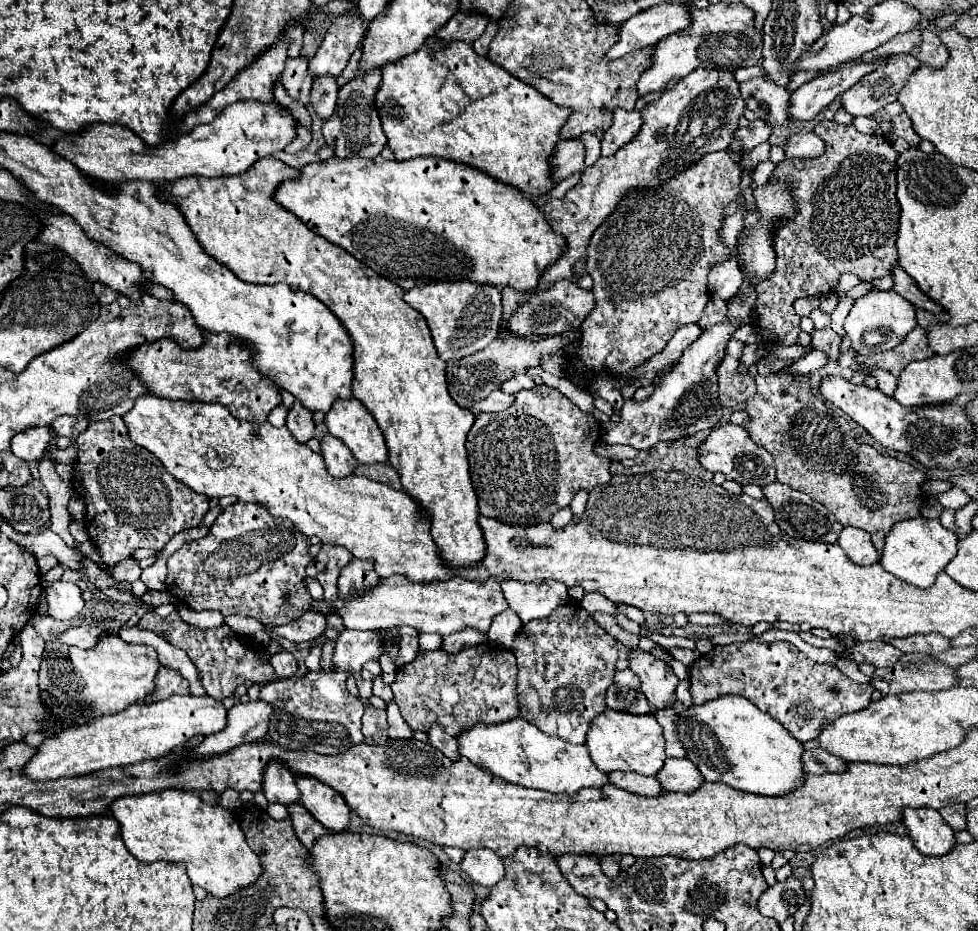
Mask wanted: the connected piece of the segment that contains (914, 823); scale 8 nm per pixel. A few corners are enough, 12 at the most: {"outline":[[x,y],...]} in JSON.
{"outline":[[904,807],[902,823],[924,855],[956,843],[952,827],[930,807]]}

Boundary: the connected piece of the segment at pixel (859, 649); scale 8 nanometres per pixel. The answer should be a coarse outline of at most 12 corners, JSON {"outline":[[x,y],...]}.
{"outline":[[886,641],[857,643],[857,664],[892,667],[902,657]]}

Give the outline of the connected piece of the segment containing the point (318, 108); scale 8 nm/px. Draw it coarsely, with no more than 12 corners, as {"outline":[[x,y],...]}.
{"outline":[[314,79],[310,105],[322,123],[334,113],[336,79]]}

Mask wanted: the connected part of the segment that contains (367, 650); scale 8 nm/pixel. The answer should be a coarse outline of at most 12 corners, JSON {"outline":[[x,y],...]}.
{"outline":[[396,629],[340,633],[332,671],[360,673]]}

